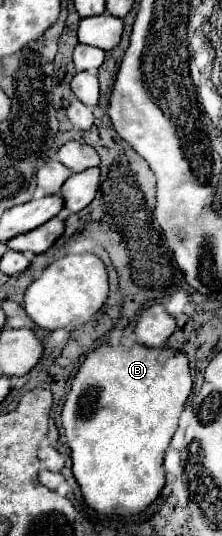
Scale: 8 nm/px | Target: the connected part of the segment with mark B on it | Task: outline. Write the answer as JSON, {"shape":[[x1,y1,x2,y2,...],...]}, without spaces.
{"shape":[[102,345,86,357,64,403,62,427,72,451,72,473,90,509,104,515,132,517,146,511,160,497,166,483,162,467,164,453,178,429,178,419,190,391,192,375,188,359,182,351,170,347,150,349,140,345]]}

